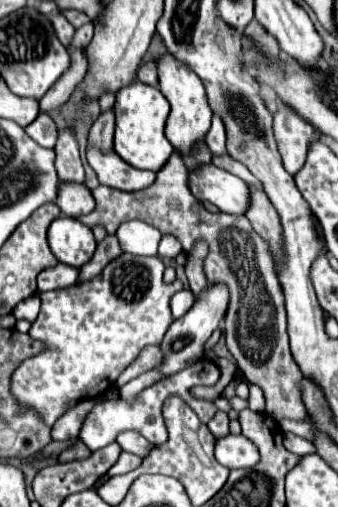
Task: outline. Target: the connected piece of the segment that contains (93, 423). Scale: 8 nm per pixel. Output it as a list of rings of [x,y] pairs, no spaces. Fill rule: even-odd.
[[[203,357],[203,359],[199,359],[195,365],[187,367],[185,371],[181,371],[181,373],[169,377],[169,379],[163,379],[163,381],[159,381],[159,383],[147,387],[147,389],[143,389],[141,395],[137,397],[137,401],[135,401],[133,405],[125,403],[123,399],[97,403],[95,409],[93,409],[93,411],[89,413],[89,417],[85,419],[85,425],[83,425],[81,433],[79,433],[79,439],[81,439],[91,451],[97,451],[97,449],[101,449],[101,447],[113,443],[119,431],[135,429],[135,431],[139,431],[151,445],[161,445],[161,443],[165,443],[167,437],[169,437],[165,419],[163,419],[163,415],[161,415],[161,405],[165,403],[165,399],[169,399],[169,397],[173,397],[173,395],[175,395],[175,397],[181,397],[181,399],[197,413],[197,417],[201,419],[201,423],[207,423],[207,421],[215,415],[217,407],[215,407],[211,401],[201,401],[201,399],[191,397],[189,389],[195,387],[195,385],[207,385],[207,387],[209,387],[209,385],[215,385],[215,383],[219,381],[219,377],[221,377],[219,367],[217,367],[213,361],[209,361],[209,359]]]

